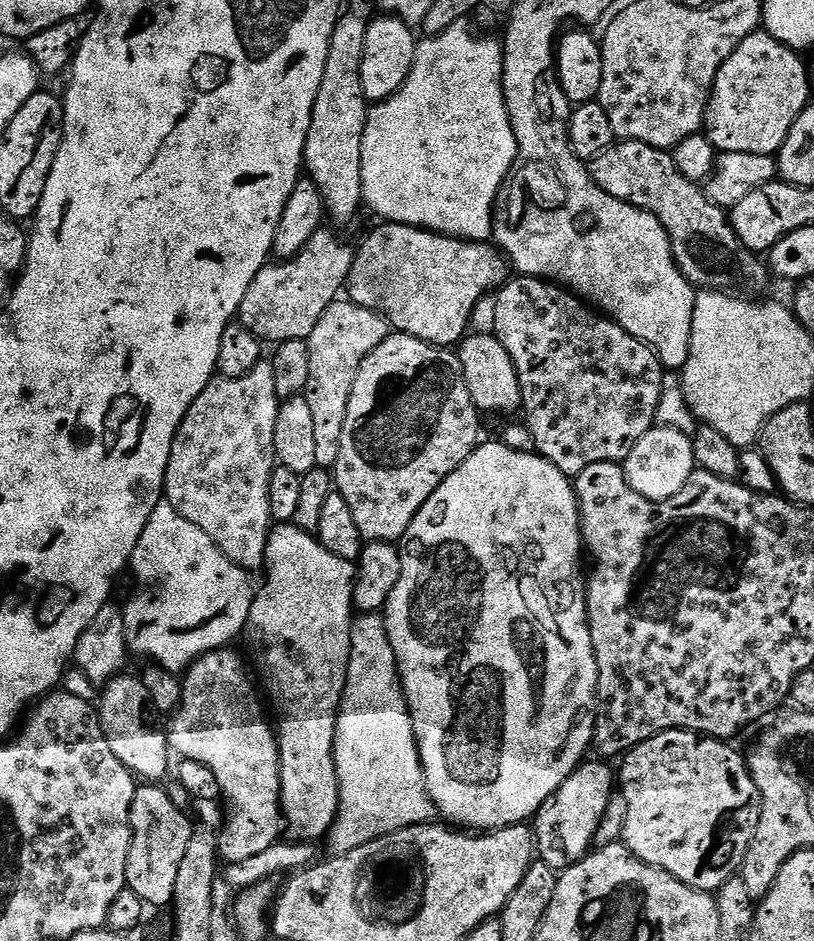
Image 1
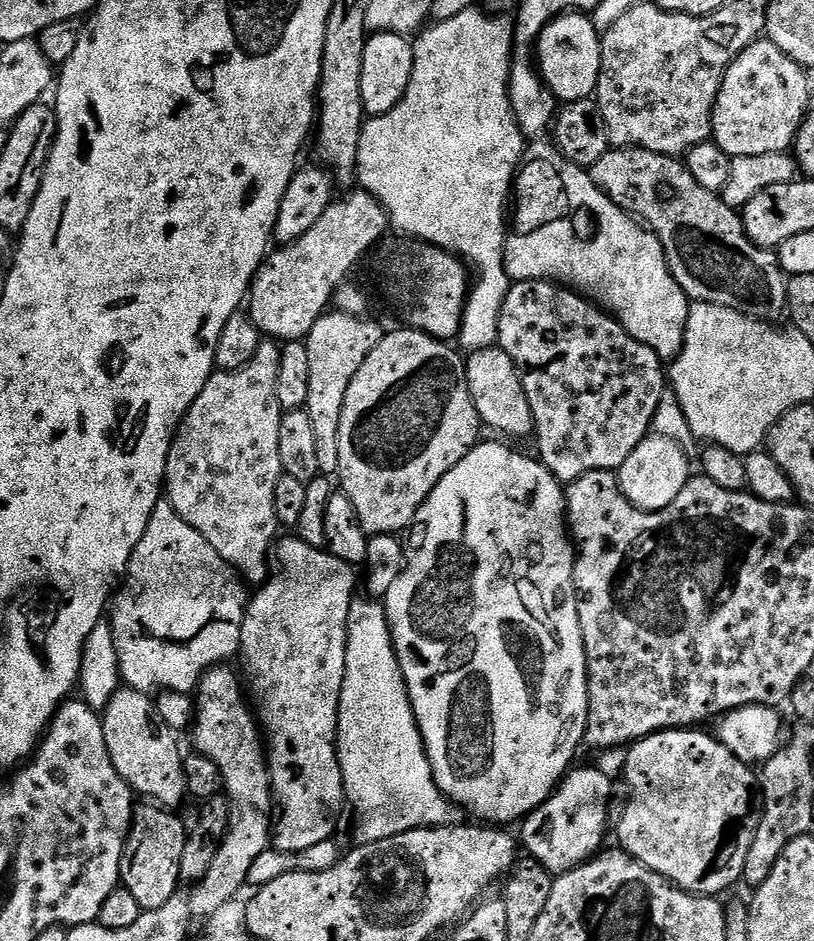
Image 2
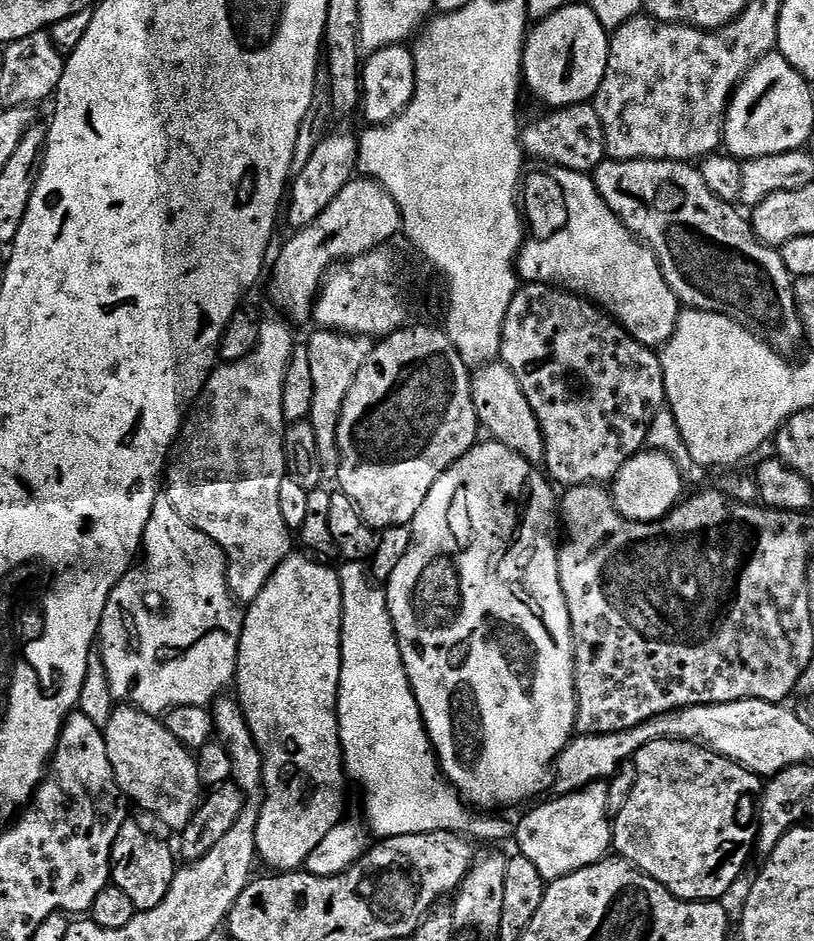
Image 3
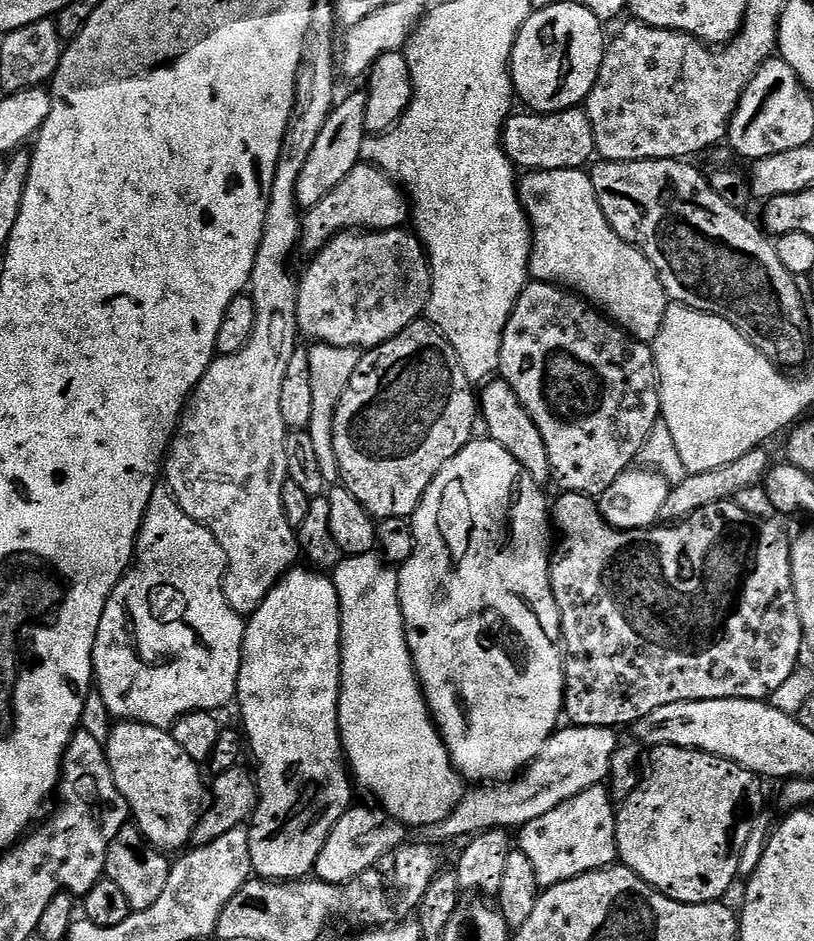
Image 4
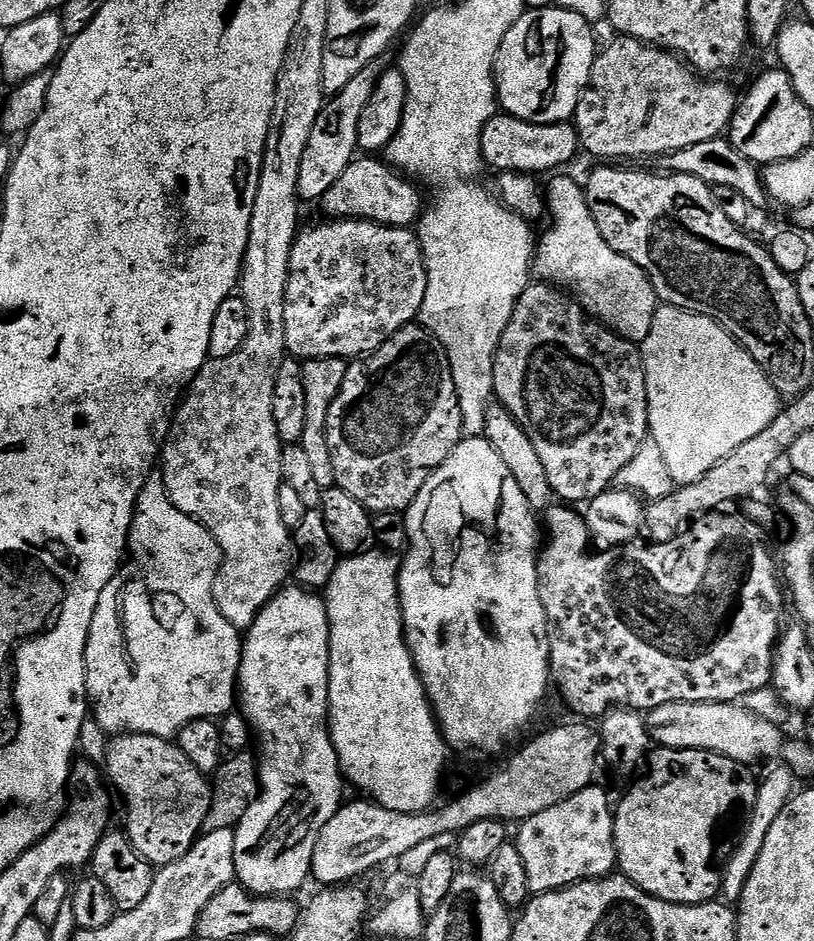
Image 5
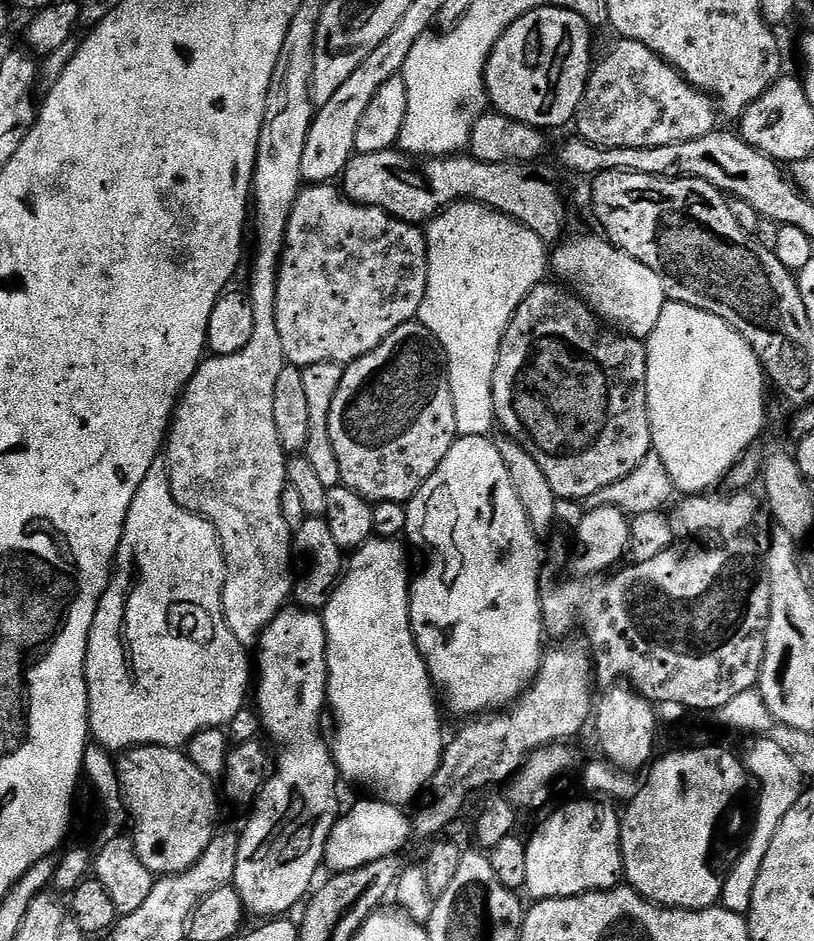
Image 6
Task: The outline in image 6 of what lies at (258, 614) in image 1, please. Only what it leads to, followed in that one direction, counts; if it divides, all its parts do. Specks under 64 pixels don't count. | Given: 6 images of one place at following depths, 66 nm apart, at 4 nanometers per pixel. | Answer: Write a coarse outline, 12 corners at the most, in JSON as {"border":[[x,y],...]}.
{"border":[[285,606],[260,635],[254,707],[284,748],[237,839],[245,909],[313,891],[341,815],[320,737],[328,639]]}

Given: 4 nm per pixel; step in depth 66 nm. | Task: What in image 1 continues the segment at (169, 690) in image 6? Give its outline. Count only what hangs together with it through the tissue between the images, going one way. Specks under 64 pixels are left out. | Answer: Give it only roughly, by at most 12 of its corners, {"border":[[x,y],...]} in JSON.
{"border":[[167,502],[122,611],[177,674],[247,629],[254,584]]}

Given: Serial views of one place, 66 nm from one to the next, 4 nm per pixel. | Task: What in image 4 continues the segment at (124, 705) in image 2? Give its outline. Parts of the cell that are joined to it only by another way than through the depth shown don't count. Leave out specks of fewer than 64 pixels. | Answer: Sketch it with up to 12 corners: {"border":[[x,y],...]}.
{"border":[[117,723],[106,751],[140,835],[183,849],[206,807],[171,731]]}

